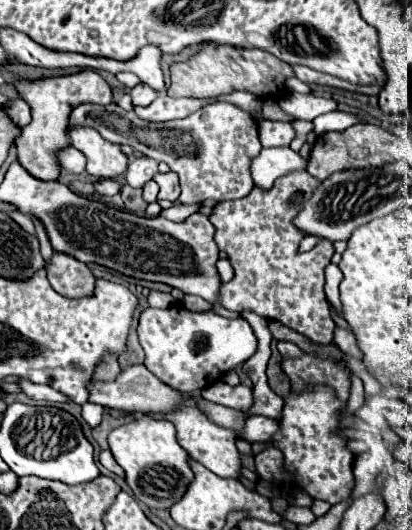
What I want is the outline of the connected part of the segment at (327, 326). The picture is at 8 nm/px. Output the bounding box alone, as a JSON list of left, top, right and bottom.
[209,170,335,344]

